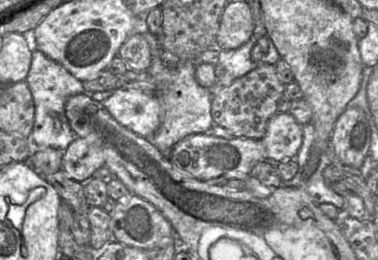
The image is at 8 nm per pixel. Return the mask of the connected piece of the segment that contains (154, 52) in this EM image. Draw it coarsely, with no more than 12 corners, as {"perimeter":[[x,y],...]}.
{"perimeter":[[149,31],[160,125],[148,139],[166,157],[182,138],[211,133],[212,93],[195,60],[169,66]]}

